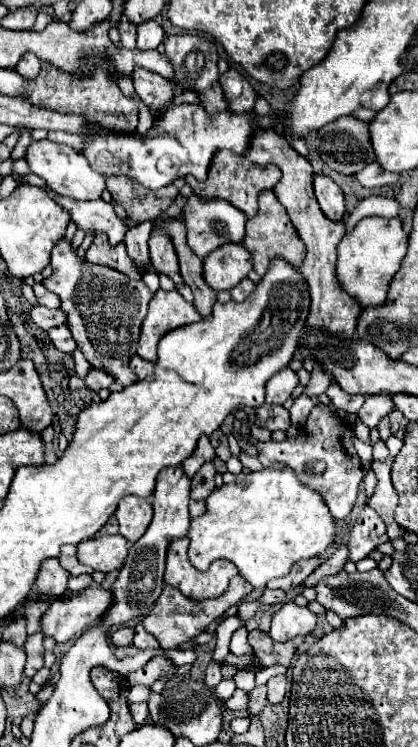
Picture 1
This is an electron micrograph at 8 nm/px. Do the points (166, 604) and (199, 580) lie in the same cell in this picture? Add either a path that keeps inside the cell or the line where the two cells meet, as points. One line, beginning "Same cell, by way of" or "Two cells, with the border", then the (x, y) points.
Two cells, with the border (164, 584), (179, 588), (183, 595), (191, 599), (212, 599), (223, 595), (228, 589), (230, 580), (238, 574)

